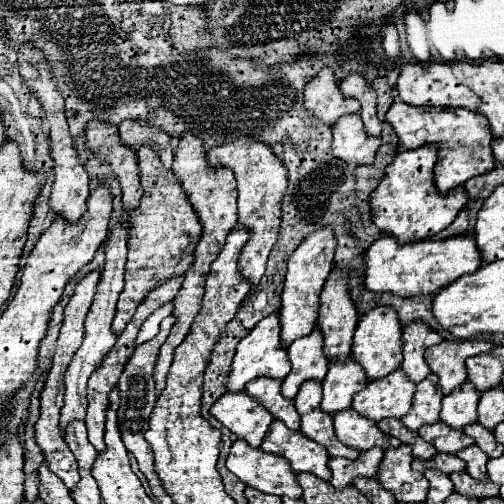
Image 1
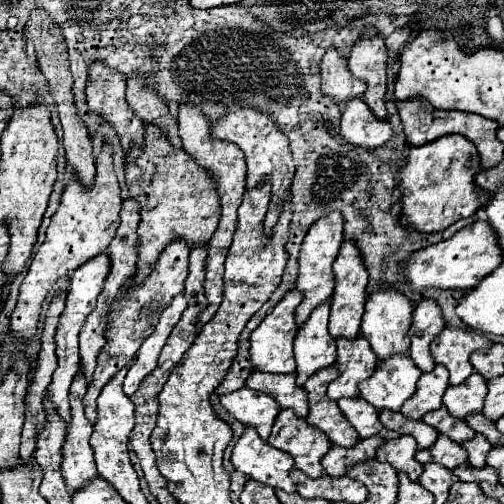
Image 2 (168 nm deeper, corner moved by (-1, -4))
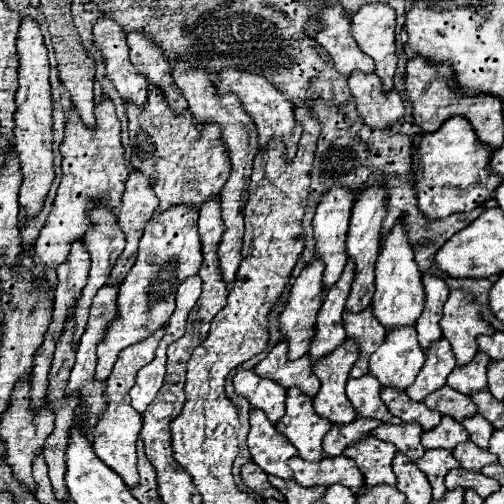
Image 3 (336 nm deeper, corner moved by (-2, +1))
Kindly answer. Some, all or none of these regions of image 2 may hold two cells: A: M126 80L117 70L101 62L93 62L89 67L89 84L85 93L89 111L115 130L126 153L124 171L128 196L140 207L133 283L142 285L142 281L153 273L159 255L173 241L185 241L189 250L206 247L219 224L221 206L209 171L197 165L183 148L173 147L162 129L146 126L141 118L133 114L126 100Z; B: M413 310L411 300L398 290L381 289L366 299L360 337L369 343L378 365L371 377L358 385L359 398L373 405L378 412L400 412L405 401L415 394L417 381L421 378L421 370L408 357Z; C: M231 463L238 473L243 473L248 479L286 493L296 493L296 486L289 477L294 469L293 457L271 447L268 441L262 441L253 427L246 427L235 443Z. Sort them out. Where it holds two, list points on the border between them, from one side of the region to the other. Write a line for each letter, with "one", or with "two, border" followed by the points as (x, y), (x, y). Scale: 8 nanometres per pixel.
A: two, border (146, 126), (141, 145), (135, 145), (126, 154)
B: two, border (407, 354), (389, 356), (385, 360), (378, 362)
C: one

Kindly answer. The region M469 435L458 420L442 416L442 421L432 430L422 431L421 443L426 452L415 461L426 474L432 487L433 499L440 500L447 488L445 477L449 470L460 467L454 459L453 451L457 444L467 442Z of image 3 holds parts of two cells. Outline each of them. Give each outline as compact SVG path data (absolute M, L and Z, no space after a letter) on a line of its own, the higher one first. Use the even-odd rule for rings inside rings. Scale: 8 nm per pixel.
M442 416L442 421L432 430L422 431L421 443L425 449L446 449L454 451L457 444L467 442L469 435L458 420L451 417Z
M426 449L424 455L418 458L415 463L426 474L435 500L442 499L447 490L445 477L449 470L460 467L458 460L454 459L453 451L446 451L446 449Z

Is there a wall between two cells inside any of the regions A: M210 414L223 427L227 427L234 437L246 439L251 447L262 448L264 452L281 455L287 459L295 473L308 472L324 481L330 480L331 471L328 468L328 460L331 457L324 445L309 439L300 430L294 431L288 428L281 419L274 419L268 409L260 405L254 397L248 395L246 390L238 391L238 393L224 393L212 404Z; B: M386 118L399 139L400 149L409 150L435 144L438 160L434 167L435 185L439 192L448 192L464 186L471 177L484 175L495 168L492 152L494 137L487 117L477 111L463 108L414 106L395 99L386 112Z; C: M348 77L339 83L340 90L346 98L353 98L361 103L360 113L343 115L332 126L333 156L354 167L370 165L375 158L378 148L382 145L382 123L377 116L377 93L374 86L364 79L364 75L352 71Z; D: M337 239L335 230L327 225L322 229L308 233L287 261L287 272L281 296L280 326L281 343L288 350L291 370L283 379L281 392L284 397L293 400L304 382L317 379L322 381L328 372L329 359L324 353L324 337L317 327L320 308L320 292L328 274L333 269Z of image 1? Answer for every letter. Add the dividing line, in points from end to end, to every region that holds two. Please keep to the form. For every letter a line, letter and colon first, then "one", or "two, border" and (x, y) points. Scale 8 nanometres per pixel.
A: two, border (274, 419), (267, 428), (259, 445), (260, 447)
B: one
C: two, border (359, 113), (363, 122), (363, 128), (370, 134), (380, 136)
D: two, border (316, 327), (308, 334), (299, 336), (286, 347)

